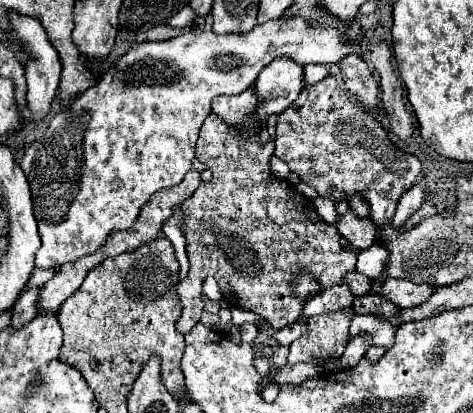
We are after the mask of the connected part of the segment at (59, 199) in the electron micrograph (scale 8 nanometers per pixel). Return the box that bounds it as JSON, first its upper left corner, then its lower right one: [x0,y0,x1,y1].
[20,17,362,269]

